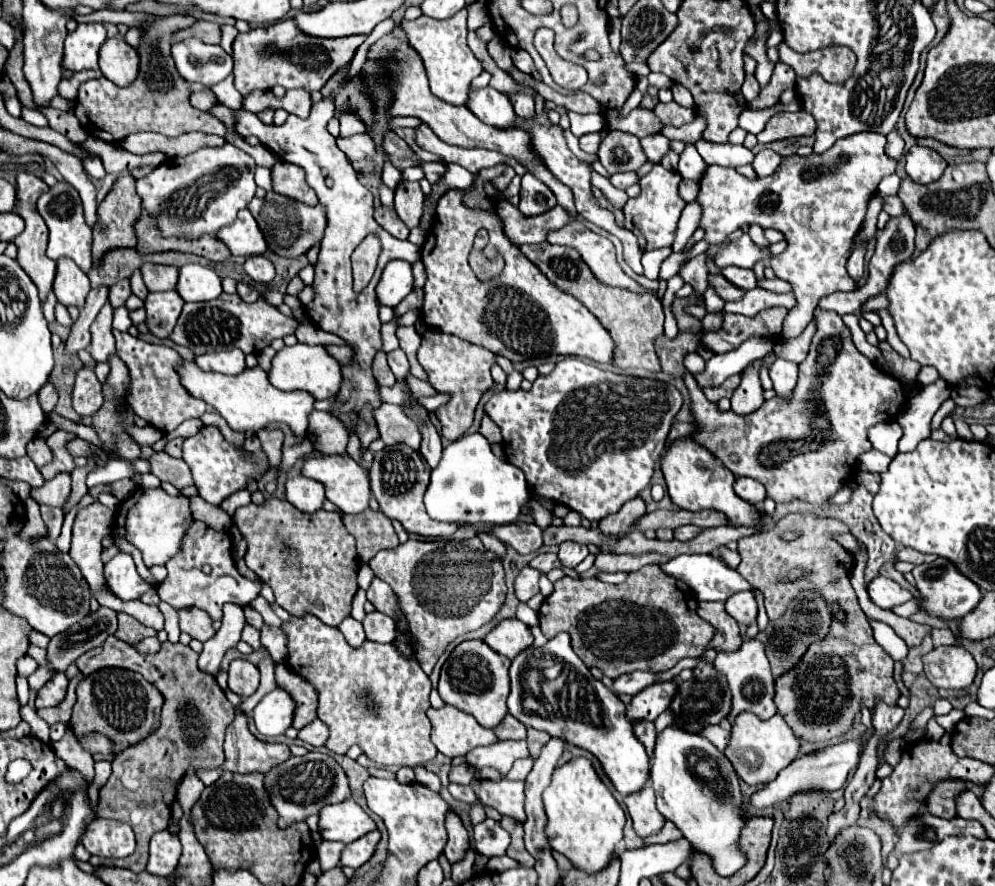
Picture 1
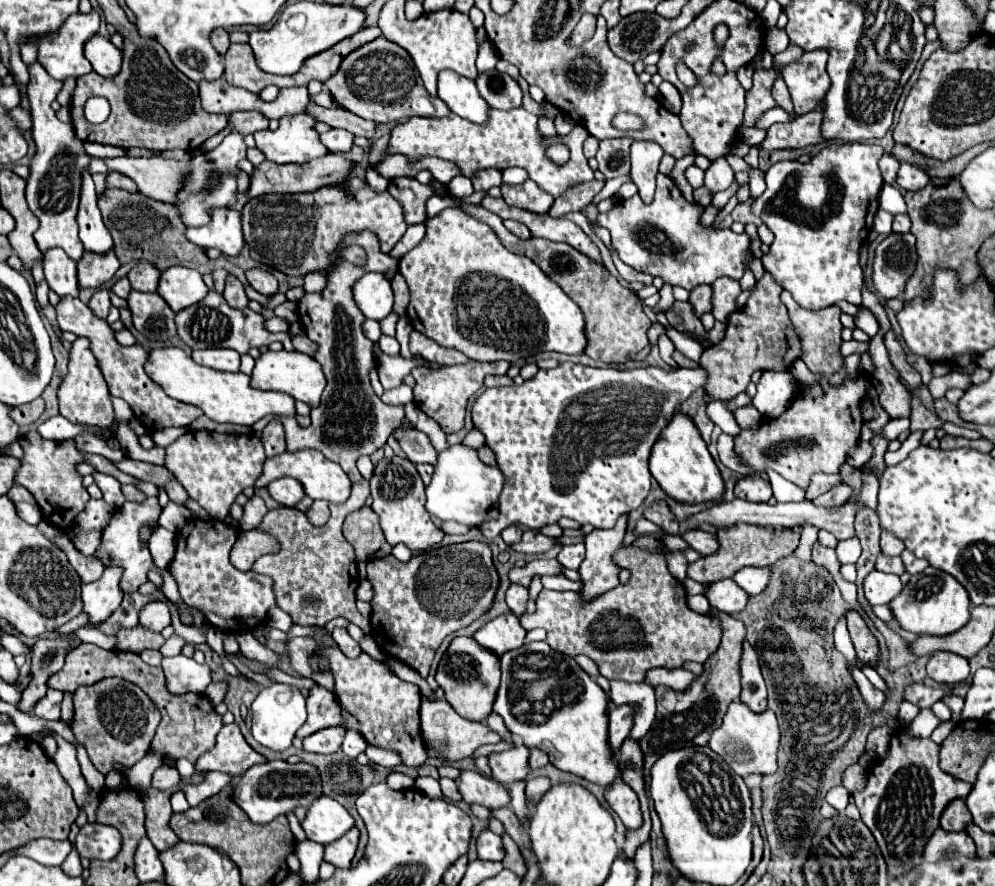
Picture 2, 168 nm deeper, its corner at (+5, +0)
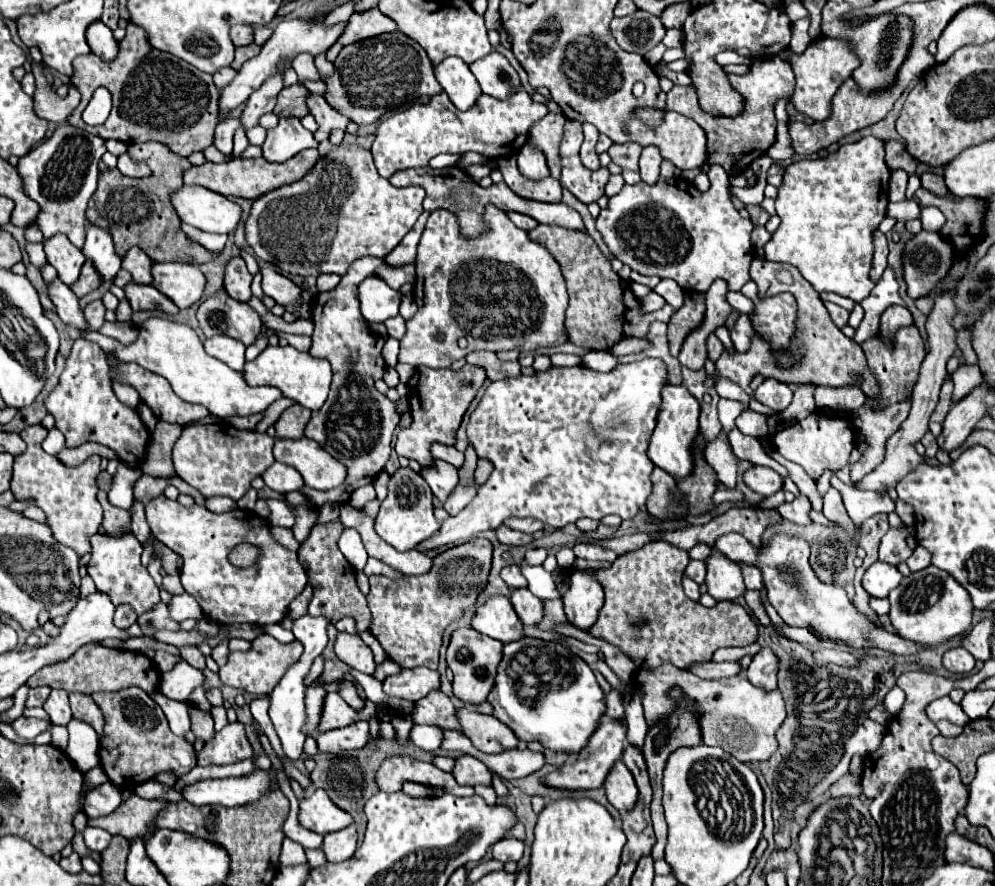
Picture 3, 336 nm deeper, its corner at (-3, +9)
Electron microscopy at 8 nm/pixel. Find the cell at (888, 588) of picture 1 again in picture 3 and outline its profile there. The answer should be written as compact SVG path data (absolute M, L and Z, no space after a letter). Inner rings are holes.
M875 562L873 566L867 568L863 576L863 588L873 598L887 598L889 592L901 584L901 580L903 580L903 574L897 570L897 566Z

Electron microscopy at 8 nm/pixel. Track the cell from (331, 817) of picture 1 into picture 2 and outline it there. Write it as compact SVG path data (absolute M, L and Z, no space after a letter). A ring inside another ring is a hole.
M319 797L307 809L301 827L307 839L319 845L329 845L331 841L345 835L353 827L353 823L353 817L347 813L345 807L341 807L341 803L329 797Z

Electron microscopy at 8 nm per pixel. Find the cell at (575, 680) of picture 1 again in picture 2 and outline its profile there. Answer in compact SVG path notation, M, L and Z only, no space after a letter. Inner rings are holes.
M537 641L503 653L499 661L503 675L493 711L501 715L511 735L517 735L529 749L545 751L557 769L579 775L591 783L607 787L613 779L621 777L621 769L607 743L609 695L573 657L553 651L545 641ZM521 669L537 671L537 681L519 685L517 671Z

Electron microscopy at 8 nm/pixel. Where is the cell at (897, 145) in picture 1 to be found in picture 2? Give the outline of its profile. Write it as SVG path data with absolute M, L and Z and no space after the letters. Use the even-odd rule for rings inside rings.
M885 153L881 163L879 163L879 167L881 167L881 173L883 173L883 181L893 185L895 177L897 177L897 171L899 171L899 161L893 159L889 153Z

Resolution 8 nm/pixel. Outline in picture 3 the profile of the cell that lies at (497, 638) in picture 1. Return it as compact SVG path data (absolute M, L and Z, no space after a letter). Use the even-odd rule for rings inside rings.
M505 596L489 598L475 614L471 628L503 644L523 638L523 622L517 618L513 604Z

